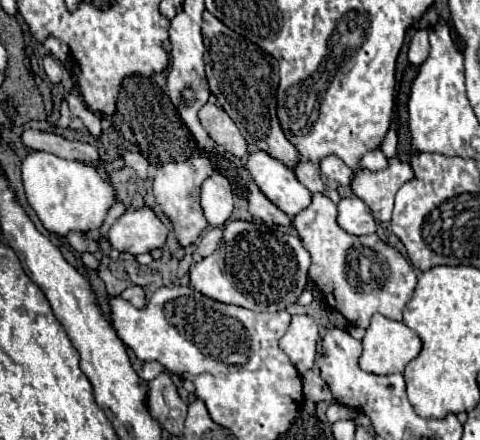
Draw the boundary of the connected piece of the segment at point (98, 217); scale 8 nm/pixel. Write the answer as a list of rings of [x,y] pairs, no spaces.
[[[32,150],[22,162],[22,180],[24,180],[24,192],[28,198],[28,204],[38,214],[44,228],[54,234],[60,234],[60,236],[64,236],[72,230],[86,232],[86,234],[96,232],[102,226],[108,210],[116,204],[116,188],[112,186],[110,178],[102,176],[94,166],[84,164],[80,160],[64,160],[54,154],[48,154],[48,152]]]

